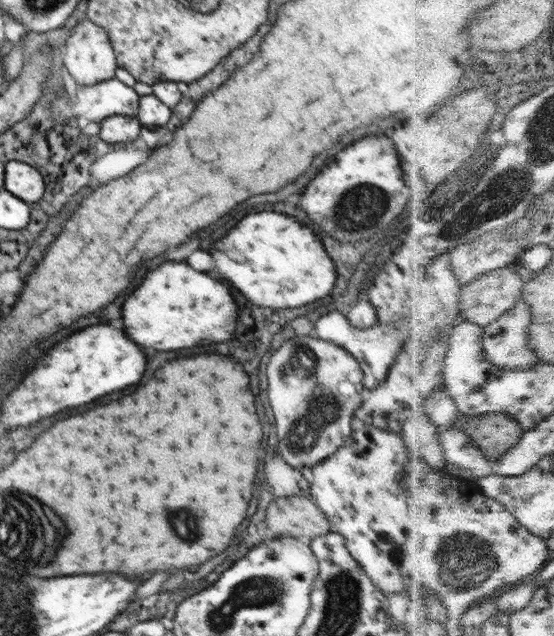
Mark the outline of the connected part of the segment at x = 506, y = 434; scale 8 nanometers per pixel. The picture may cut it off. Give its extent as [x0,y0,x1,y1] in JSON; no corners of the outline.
[466,412,526,464]

